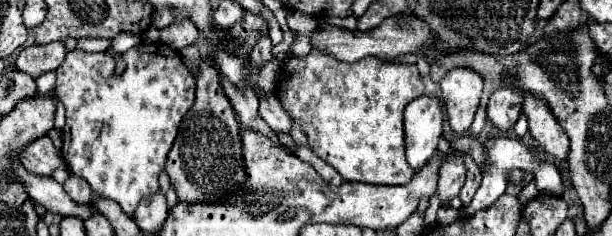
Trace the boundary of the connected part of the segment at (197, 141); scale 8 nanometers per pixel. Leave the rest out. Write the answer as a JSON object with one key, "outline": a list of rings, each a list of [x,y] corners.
{"outline":[[[200,60],[196,66],[192,64],[192,70],[196,72],[196,102],[180,122],[178,136],[166,158],[166,172],[182,202],[220,202],[224,194],[234,192],[240,184],[236,180],[244,180],[238,120],[224,94],[218,72],[206,60]]]}

